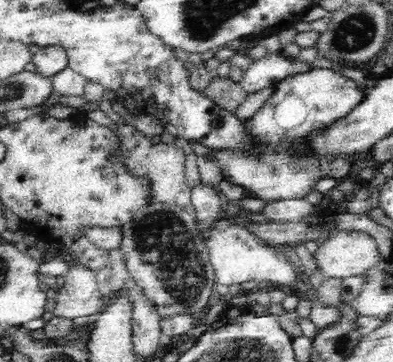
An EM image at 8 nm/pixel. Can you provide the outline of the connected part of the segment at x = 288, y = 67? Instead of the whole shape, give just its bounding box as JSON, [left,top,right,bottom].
[241,51,312,94]

